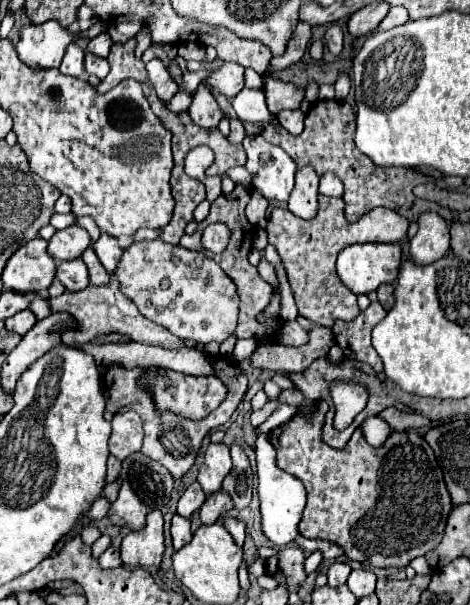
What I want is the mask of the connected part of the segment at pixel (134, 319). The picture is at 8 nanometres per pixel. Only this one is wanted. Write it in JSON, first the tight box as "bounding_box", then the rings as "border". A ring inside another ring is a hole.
{"bounding_box":[40,274,184,348],"border":[[[114,274],[110,276],[110,282],[104,284],[104,286],[88,284],[84,290],[78,290],[78,292],[68,292],[66,290],[64,294],[60,294],[56,298],[50,298],[48,294],[40,294],[40,296],[44,296],[48,300],[50,312],[54,312],[54,314],[56,312],[68,312],[80,324],[80,330],[68,330],[62,334],[61,339],[66,344],[96,344],[96,340],[100,336],[120,332],[120,334],[128,334],[132,340],[142,342],[142,344],[162,346],[162,348],[184,348],[184,340],[178,340],[176,336],[170,336],[170,332],[166,332],[166,328],[154,324],[152,320],[144,318],[138,312],[136,304],[120,292],[118,278]]]}

